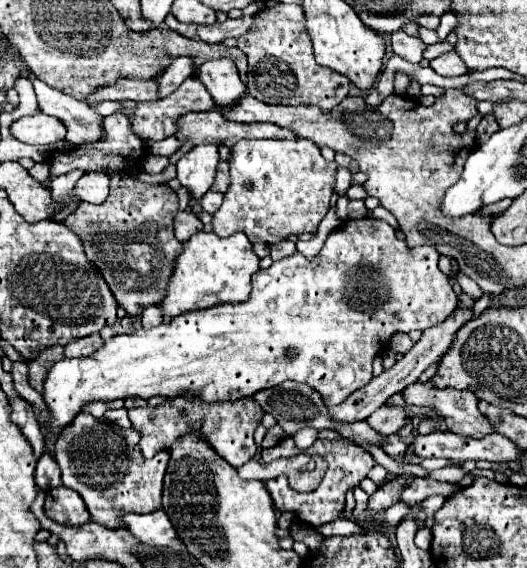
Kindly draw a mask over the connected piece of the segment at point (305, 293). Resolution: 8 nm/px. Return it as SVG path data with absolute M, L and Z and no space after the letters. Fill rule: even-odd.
M357 219L357 221L349 221L343 227L339 227L337 231L333 231L327 239L323 249L319 251L319 255L315 259L305 259L301 253L295 253L291 257L285 257L281 261L275 261L269 269L261 269L253 275L253 291L249 295L249 299L241 305L215 305L203 311L187 311L183 315L177 315L171 319L171 323L161 323L159 327L151 327L151 329L139 329L133 333L125 333L125 335L115 335L111 339L105 339L101 349L97 349L95 353L87 355L87 357L73 357L73 359L59 359L53 363L53 367L49 369L45 381L43 381L43 399L47 405L47 429L51 433L59 433L63 431L81 411L85 405L95 403L95 401L115 401L115 399L129 399L129 397L141 397L141 399L149 399L155 395L163 395L163 397L181 397L187 393L201 397L203 401L211 403L211 401L237 401L241 397L251 397L253 393L279 385L283 381L297 381L297 383L307 383L311 385L315 391L321 393L323 401L327 407L331 405L339 405L341 401L345 401L353 391L357 391L359 387L367 385L373 377L371 373L371 361L375 359L377 353L381 353L389 341L389 337L397 331L401 333L409 333L413 329L427 329L433 327L441 321L447 319L447 315L457 307L457 295L449 283L449 277L437 267L439 261L439 253L435 247L417 247L417 249L409 249L405 245L405 241L395 237L395 231L391 229L389 223L381 221L381 219Z

